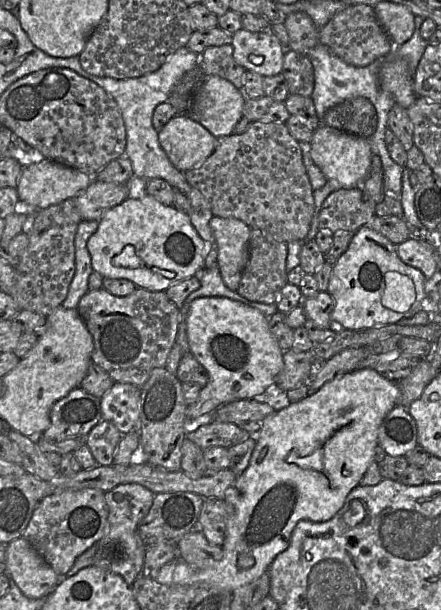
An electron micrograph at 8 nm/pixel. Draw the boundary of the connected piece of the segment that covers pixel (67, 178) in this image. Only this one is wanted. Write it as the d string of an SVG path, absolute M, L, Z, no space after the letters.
M42 157L31 158L24 165L16 187L20 204L26 204L35 209L42 210L67 199L76 198L88 188L93 180L93 176L61 163L56 163Z

